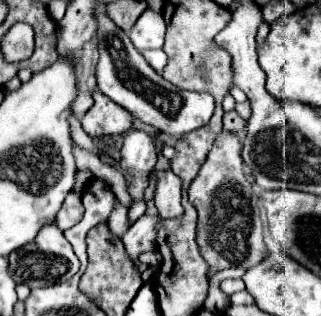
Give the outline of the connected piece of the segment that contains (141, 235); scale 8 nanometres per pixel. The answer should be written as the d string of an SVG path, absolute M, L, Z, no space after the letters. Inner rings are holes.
M144 214L130 226L130 230L124 234L122 242L132 260L136 260L138 254L142 254L142 252L156 250L156 234L158 234L160 224L162 224L160 216Z

